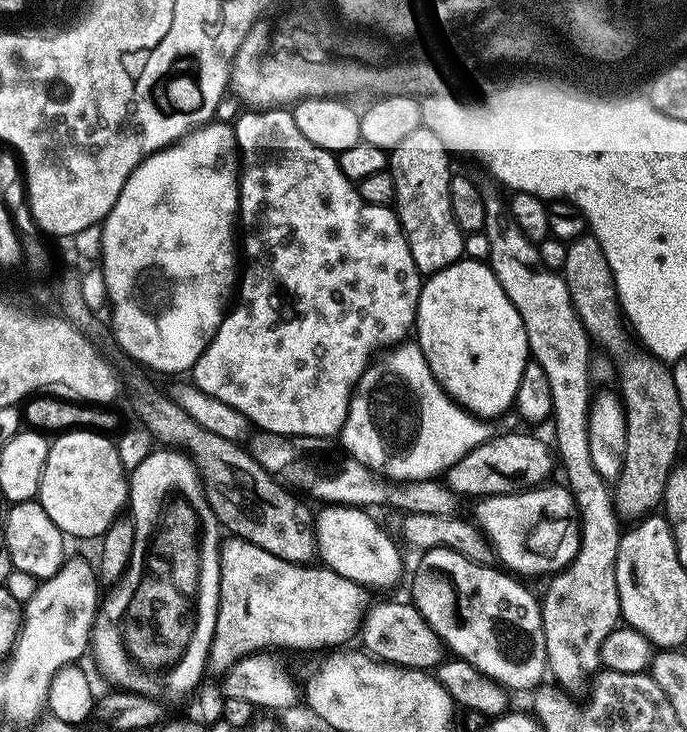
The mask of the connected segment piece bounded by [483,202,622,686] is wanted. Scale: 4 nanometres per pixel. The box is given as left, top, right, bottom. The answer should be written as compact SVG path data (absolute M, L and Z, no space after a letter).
M494 202L486 203L486 222L484 231L490 238L490 254L487 263L493 274L498 278L502 290L506 290L506 298L514 302L514 310L518 310L518 318L522 318L522 326L526 326L526 338L531 359L542 370L546 370L546 378L550 381L552 395L551 419L556 420L556 448L558 460L564 463L564 472L568 475L566 487L572 493L576 503L576 511L580 513L580 545L576 557L568 563L567 568L555 573L547 581L548 589L542 595L542 630L546 638L547 671L551 679L562 686L572 686L579 680L591 677L601 667L600 650L606 634L610 634L621 623L620 599L618 598L618 582L616 581L616 559L622 535L621 519L616 515L614 492L609 481L603 480L594 470L594 462L590 462L590 446L588 445L588 363L592 360L592 352L588 332L582 326L578 314L574 310L574 302L570 290L566 290L566 282L559 271L549 270L540 263L540 249L533 241L528 240L522 230L509 216L503 207Z

